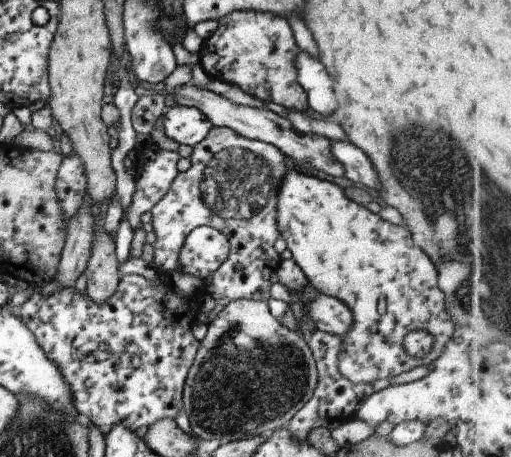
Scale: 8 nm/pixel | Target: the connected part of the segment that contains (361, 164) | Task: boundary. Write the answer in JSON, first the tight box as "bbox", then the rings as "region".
{"bbox":[330,140,380,193],"region":[[[330,140],[330,151],[334,159],[342,163],[347,182],[360,183],[367,189],[380,193],[380,181],[368,157],[361,149],[347,141]]]}

